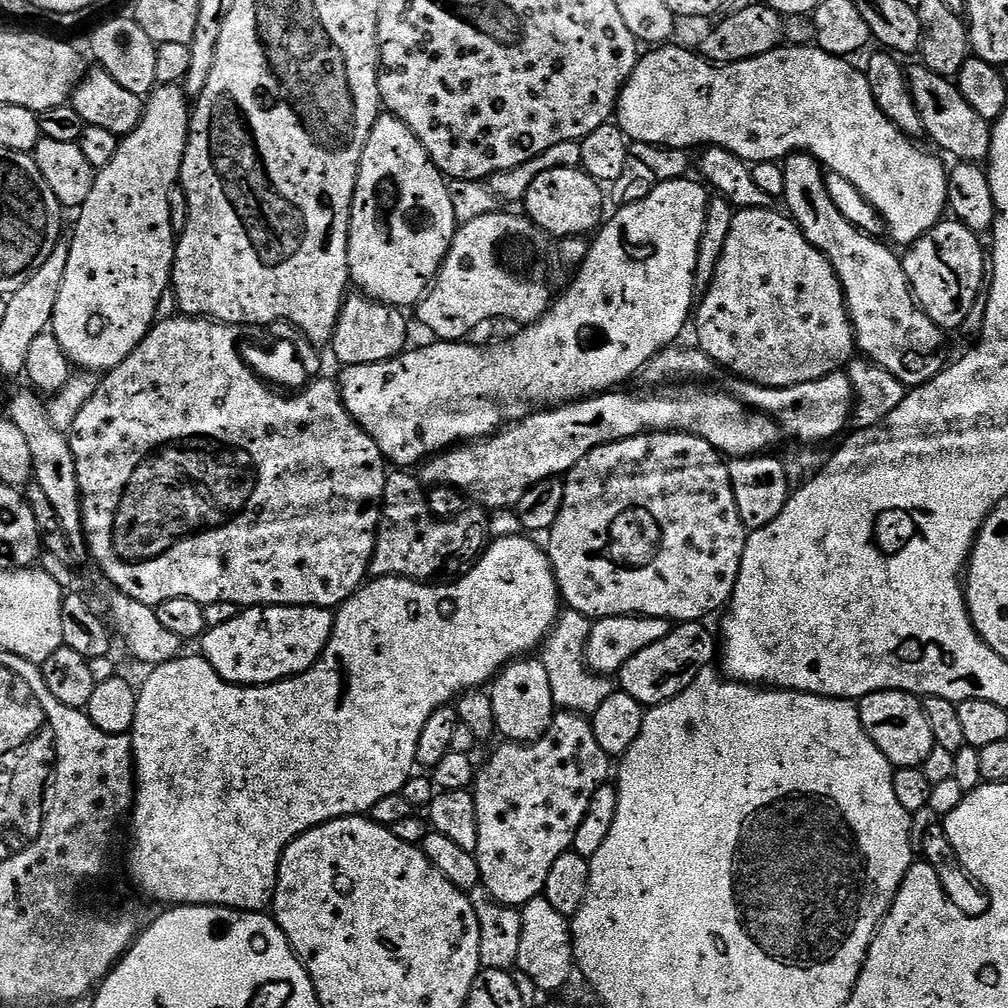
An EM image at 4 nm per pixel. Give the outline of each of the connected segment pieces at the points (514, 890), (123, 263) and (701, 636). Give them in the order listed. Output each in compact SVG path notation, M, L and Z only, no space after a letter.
M557 711L556 715L552 717L552 724L546 730L546 734L542 734L540 740L504 742L501 745L501 748L481 768L479 765L478 771L474 776L474 787L471 789L471 793L478 810L478 846L474 855L478 862L481 885L488 892L488 895L499 904L519 909L543 893L546 886L546 878L550 878L550 866L554 866L554 862L558 862L558 858L562 853L572 848L574 834L586 814L590 798L598 791L600 785L609 779L608 764L610 764L610 757L604 753L602 746L598 746L598 740L594 738L591 719L587 715L573 711Z
M166 84L157 87L155 91L147 97L144 113L136 123L136 129L129 132L117 143L114 158L105 168L99 169L95 173L92 189L86 198L86 202L78 209L80 217L76 220L76 233L70 236L69 261L66 263L65 276L62 278L61 290L57 296L57 304L54 306L53 316L50 323L50 330L58 338L62 350L68 356L77 369L87 370L92 374L107 374L113 368L119 366L148 336L148 329L152 327L157 319L156 307L160 304L160 295L167 293L172 279L172 263L176 257L177 233L172 227L172 211L168 201L168 192L179 181L180 167L184 161L184 151L188 144L188 126L190 123L190 100L184 97L183 87L180 84Z
M680 622L666 634L666 638L658 638L650 646L638 650L634 658L630 658L618 673L619 691L630 694L638 703L645 706L664 704L672 700L699 672L705 671L712 660L712 636L704 629L705 625L700 622Z

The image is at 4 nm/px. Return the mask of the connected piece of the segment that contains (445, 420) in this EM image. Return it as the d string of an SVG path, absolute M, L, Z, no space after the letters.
M683 178L677 180L661 180L656 184L657 188L653 192L645 194L641 200L633 199L631 202L615 209L616 213L609 215L603 221L602 227L595 233L594 239L589 243L586 258L575 269L572 285L564 293L557 295L552 301L552 307L536 320L534 323L521 327L520 333L513 340L508 340L505 344L488 344L484 349L480 349L472 342L461 342L459 340L436 340L432 344L424 344L421 348L413 347L405 350L400 355L387 360L386 362L374 362L373 364L363 364L354 366L349 364L339 369L338 383L340 386L340 397L344 399L344 408L352 415L352 419L359 424L360 429L378 446L378 450L384 455L385 461L389 465L399 466L408 470L413 466L433 457L437 452L443 452L461 442L475 442L484 439L485 436L499 432L501 428L514 424L518 420L525 420L533 412L554 408L562 404L571 404L573 400L583 400L593 394L599 394L615 389L623 380L628 380L632 375L639 373L647 364L655 358L659 352L665 348L673 347L676 340L684 332L684 327L689 327L690 317L694 312L694 297L697 295L696 287L696 259L698 258L698 246L702 242L702 230L706 222L706 210L710 192L699 179L690 180Z

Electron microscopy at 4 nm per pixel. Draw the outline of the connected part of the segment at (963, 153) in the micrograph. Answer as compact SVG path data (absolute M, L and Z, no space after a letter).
M917 66L908 72L908 85L914 98L914 106L924 124L924 132L937 144L935 147L941 153L949 152L950 155L957 156L957 161L983 165L990 154L992 124L982 119L974 106L970 106L966 98L962 98L959 87L949 77L939 76L937 72L923 66Z

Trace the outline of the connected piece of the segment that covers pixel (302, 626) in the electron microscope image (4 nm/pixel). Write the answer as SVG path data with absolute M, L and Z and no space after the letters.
M270 604L267 606L248 606L243 610L237 611L234 618L230 618L230 622L222 622L222 626L214 626L208 628L202 637L202 655L204 659L210 662L210 666L218 673L228 684L238 684L241 686L263 686L265 684L274 684L277 680L286 680L289 676L299 676L300 673L306 671L310 666L314 666L314 662L324 652L324 647L328 639L332 637L332 621L333 613L326 608L294 608L291 604Z

